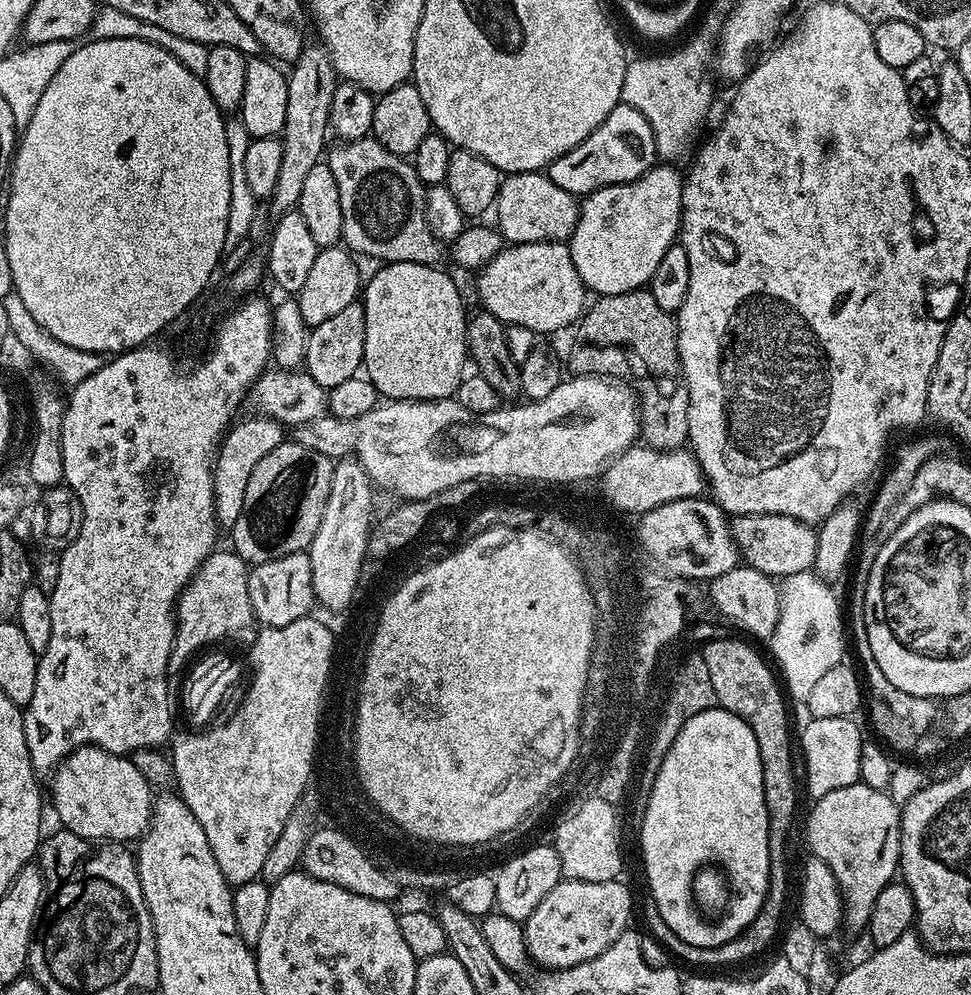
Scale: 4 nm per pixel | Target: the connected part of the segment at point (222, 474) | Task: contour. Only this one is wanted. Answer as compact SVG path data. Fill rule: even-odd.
M252 414L249 420L237 419L220 441L220 450L216 455L214 474L214 510L216 522L221 529L230 530L234 522L238 522L238 514L242 514L242 502L246 502L246 482L250 482L250 474L254 474L254 466L270 454L278 445L285 443L285 425L271 416Z

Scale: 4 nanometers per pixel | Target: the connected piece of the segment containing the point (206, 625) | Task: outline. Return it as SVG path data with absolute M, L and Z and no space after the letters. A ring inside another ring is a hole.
M235 550L220 551L213 551L206 558L206 562L192 575L181 592L180 599L176 601L178 627L176 642L172 645L173 669L183 669L197 653L212 646L207 644L212 644L215 640L237 640L238 643L247 645L256 638L258 621L250 606L249 565L244 563L244 559Z

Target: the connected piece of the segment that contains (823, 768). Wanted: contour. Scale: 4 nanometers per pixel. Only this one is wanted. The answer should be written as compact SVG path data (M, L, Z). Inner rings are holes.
M843 716L842 718L818 718L811 717L807 721L809 724L805 726L801 732L798 732L798 748L804 751L804 768L802 764L802 772L808 775L808 792L812 798L819 798L830 794L830 790L842 790L842 786L850 786L851 784L859 784L859 766L862 759L862 748L866 741L866 736L860 733L860 728L855 723L853 717Z

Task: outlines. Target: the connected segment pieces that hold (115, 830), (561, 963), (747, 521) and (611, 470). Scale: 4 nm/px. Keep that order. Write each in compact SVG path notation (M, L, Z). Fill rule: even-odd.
M85 744L82 748L75 748L67 759L57 766L50 780L52 804L56 807L57 818L64 823L61 825L67 831L82 838L97 842L136 842L152 823L154 789L146 782L146 778L142 778L138 766L134 766L134 762L127 755L107 752L105 748L97 748L95 744Z
M561 878L538 902L538 906L523 921L524 941L528 943L528 955L533 965L544 970L553 968L569 968L578 966L582 962L590 962L590 958L598 958L606 946L610 946L624 932L629 931L628 919L632 916L632 892L626 885L620 884L619 879L607 880L606 882L582 882L581 880L565 880Z
M746 514L731 517L731 530L737 550L743 563L754 570L762 570L762 574L773 578L783 578L790 574L809 571L816 562L817 529L782 514Z
M633 446L627 452L616 457L602 472L604 488L602 494L606 498L615 500L614 509L619 512L636 512L643 514L654 510L655 507L664 503L674 502L676 499L690 499L699 497L705 491L706 481L704 472L696 457L688 450L661 450L659 448L649 448L647 446Z

